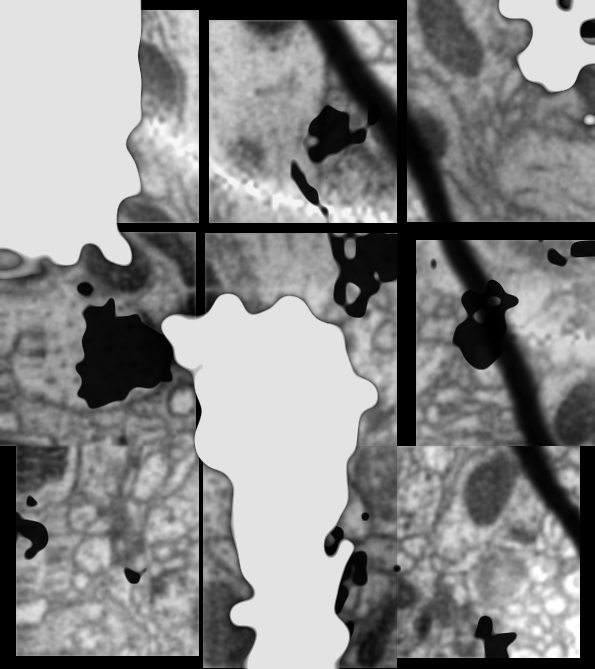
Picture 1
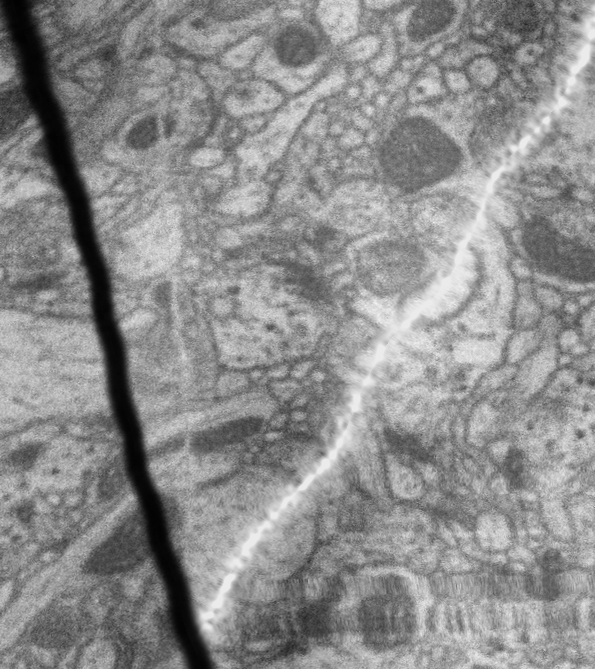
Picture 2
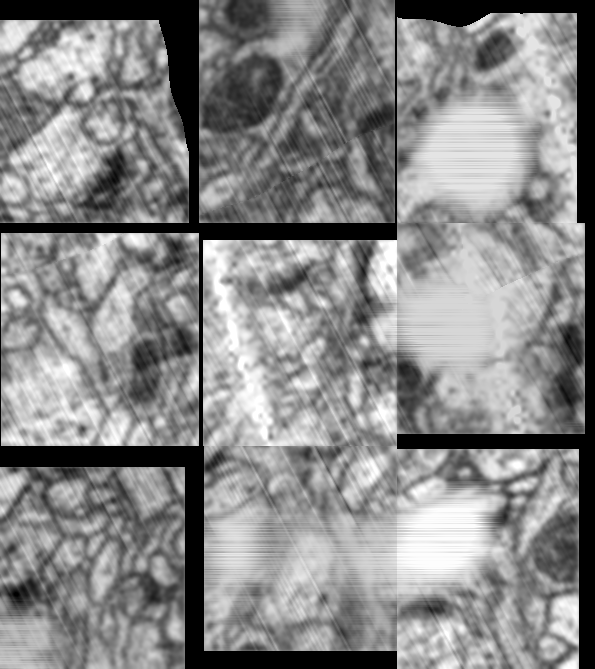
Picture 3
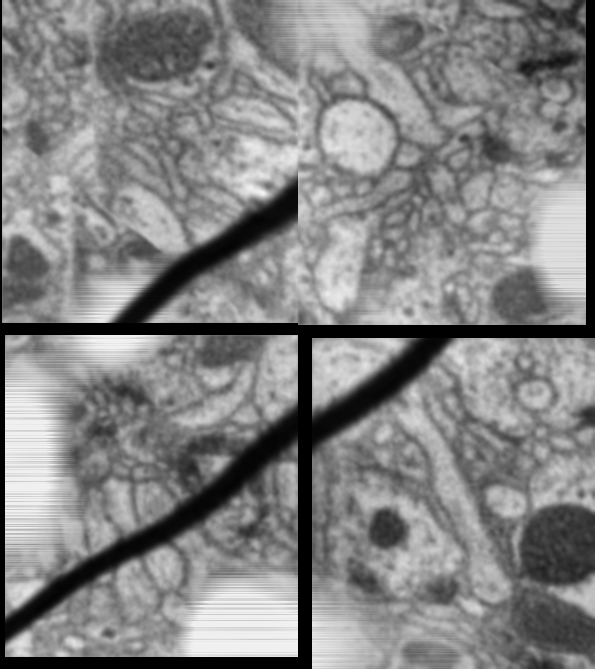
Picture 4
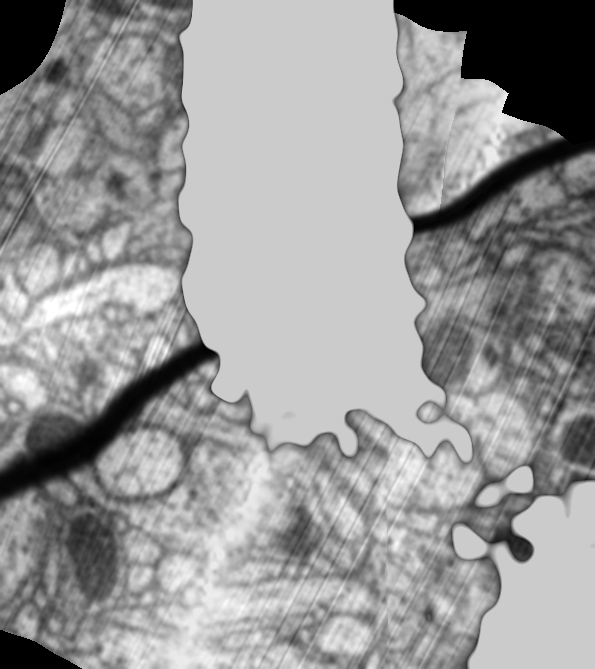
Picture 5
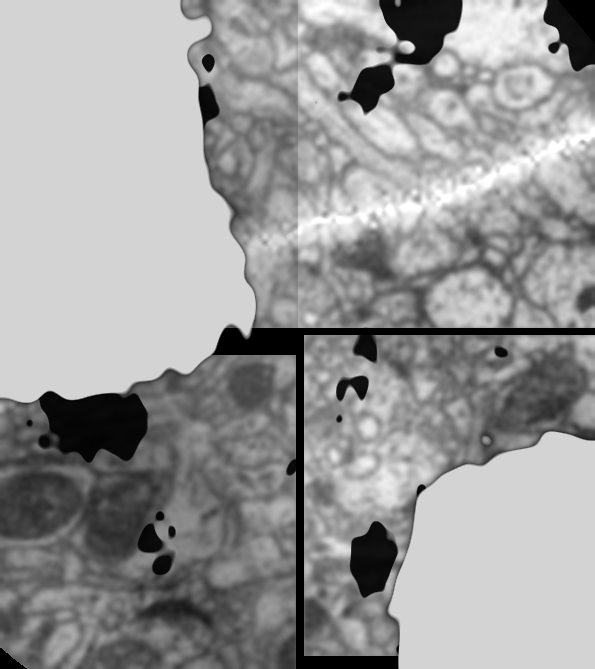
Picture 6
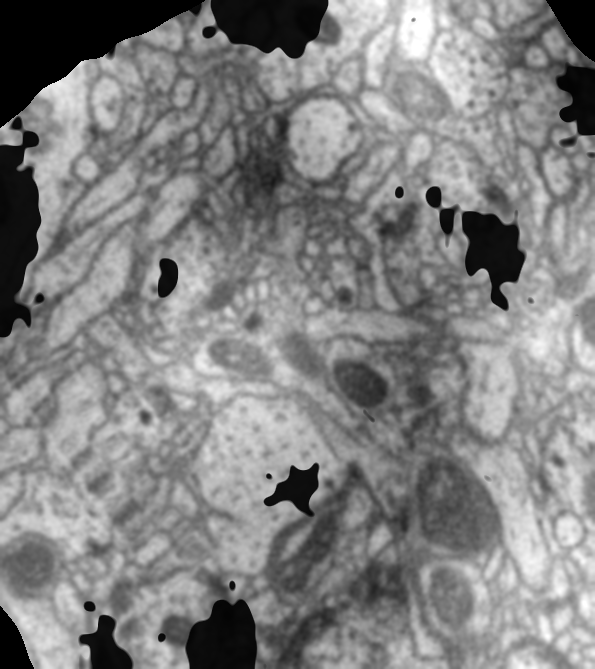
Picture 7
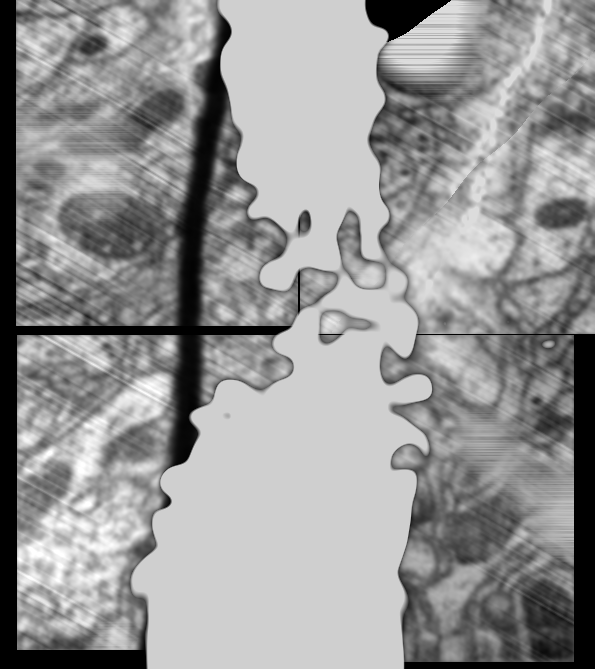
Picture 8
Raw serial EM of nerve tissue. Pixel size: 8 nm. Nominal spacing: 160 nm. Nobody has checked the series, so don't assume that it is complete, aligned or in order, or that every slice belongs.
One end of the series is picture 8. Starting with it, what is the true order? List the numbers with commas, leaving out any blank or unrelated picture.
8, 4, 7, 6, 3, 5, 2, 1

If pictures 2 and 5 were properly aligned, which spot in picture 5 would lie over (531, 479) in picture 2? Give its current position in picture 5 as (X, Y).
(303, 652)

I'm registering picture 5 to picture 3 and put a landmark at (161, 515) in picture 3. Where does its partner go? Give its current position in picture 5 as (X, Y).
(156, 659)

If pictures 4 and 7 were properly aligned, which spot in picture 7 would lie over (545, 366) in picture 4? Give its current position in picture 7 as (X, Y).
(409, 654)

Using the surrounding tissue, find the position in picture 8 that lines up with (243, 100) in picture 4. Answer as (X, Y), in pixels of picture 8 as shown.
(50, 277)

